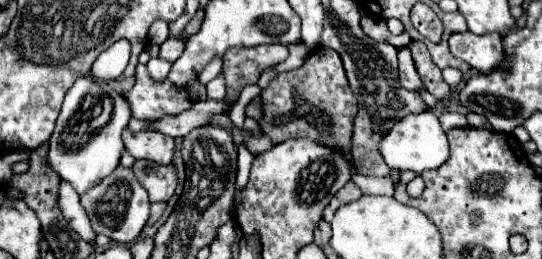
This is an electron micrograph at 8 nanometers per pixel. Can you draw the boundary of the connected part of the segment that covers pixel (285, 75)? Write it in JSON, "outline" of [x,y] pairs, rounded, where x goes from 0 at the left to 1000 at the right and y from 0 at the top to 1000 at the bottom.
{"outline":[[[598,178],[583,193],[572,208],[565,247],[535,278],[517,278],[498,309],[494,340],[483,347],[480,386],[487,456],[476,471],[476,486],[483,517],[502,541],[502,556],[517,556],[539,525],[561,525],[583,556],[627,579],[627,595],[635,595],[635,610],[649,633],[646,533],[649,463],[657,448],[657,378],[642,332],[627,216]]]}

